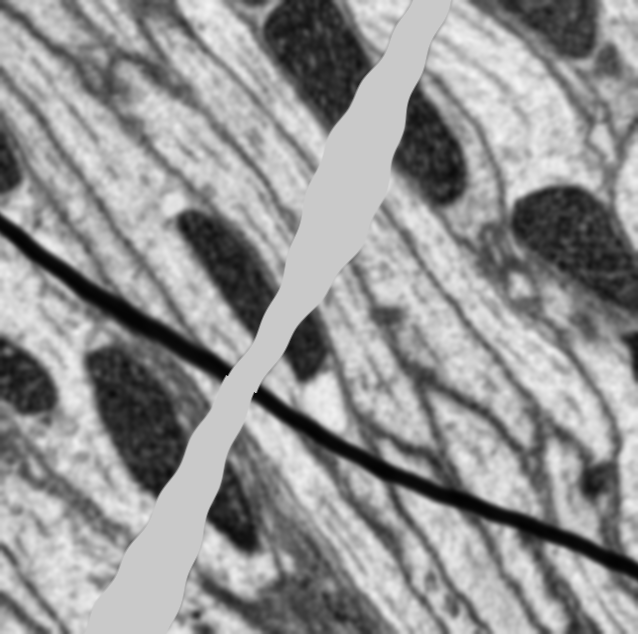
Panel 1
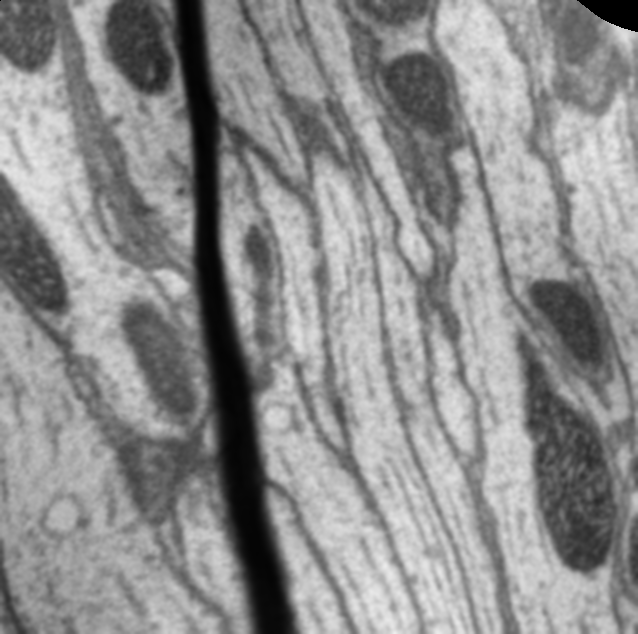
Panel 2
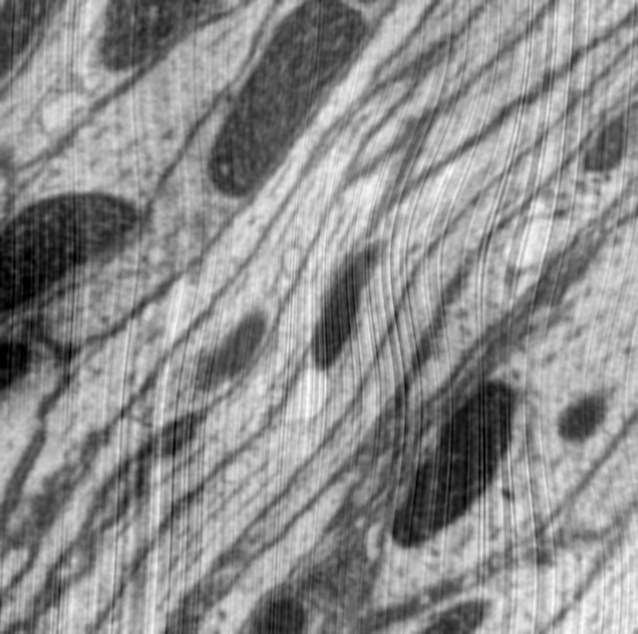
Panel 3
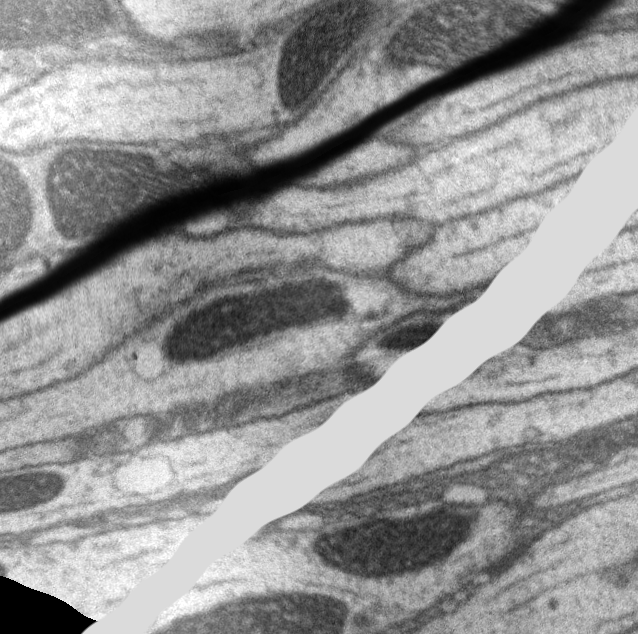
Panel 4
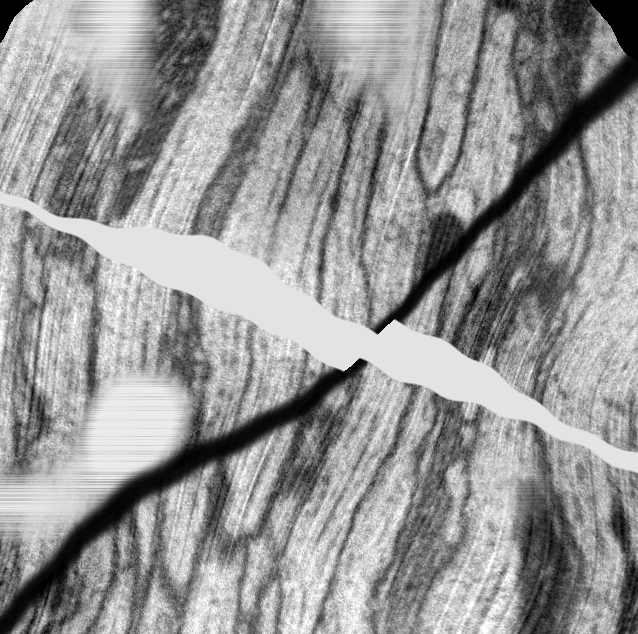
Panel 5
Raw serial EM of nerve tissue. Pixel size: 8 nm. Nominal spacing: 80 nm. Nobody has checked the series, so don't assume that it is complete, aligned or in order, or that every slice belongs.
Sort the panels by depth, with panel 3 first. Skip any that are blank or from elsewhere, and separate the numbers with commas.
3, 1, 4, 2, 5

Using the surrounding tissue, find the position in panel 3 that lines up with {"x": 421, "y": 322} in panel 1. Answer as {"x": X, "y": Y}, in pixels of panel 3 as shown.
{"x": 241, "y": 324}

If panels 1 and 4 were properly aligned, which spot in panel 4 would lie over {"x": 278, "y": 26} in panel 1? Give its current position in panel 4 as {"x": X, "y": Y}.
{"x": 65, "y": 221}

